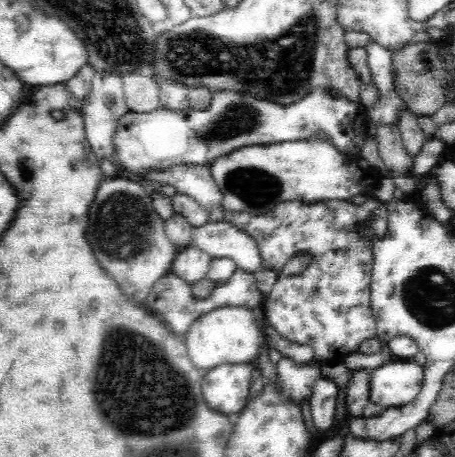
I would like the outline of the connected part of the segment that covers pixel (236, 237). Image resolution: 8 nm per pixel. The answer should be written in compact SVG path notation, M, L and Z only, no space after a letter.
M224 220L195 228L191 244L213 259L232 259L239 271L256 273L263 268L257 242L246 231Z

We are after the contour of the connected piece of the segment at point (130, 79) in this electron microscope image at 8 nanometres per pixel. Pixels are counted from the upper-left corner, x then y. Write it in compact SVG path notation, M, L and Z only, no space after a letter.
M132 72L123 76L123 93L132 112L147 113L160 107L158 84L152 77Z

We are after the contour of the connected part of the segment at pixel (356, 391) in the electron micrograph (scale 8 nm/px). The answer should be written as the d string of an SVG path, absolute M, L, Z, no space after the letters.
M365 368L353 371L344 390L346 391L345 405L348 414L368 418L376 416L383 408L376 406L369 397L370 371Z

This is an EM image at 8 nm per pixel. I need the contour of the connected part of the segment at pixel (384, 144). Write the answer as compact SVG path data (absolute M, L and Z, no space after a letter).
M378 125L374 138L378 142L378 152L386 168L391 172L409 175L413 168L413 157L406 151L399 126Z

